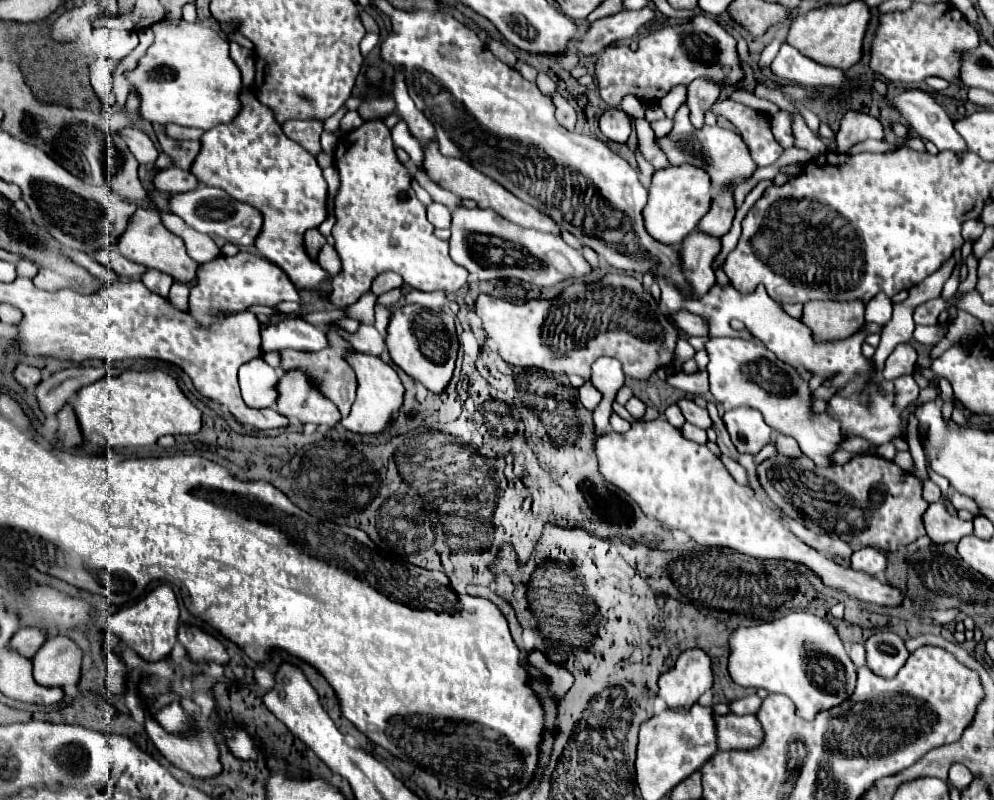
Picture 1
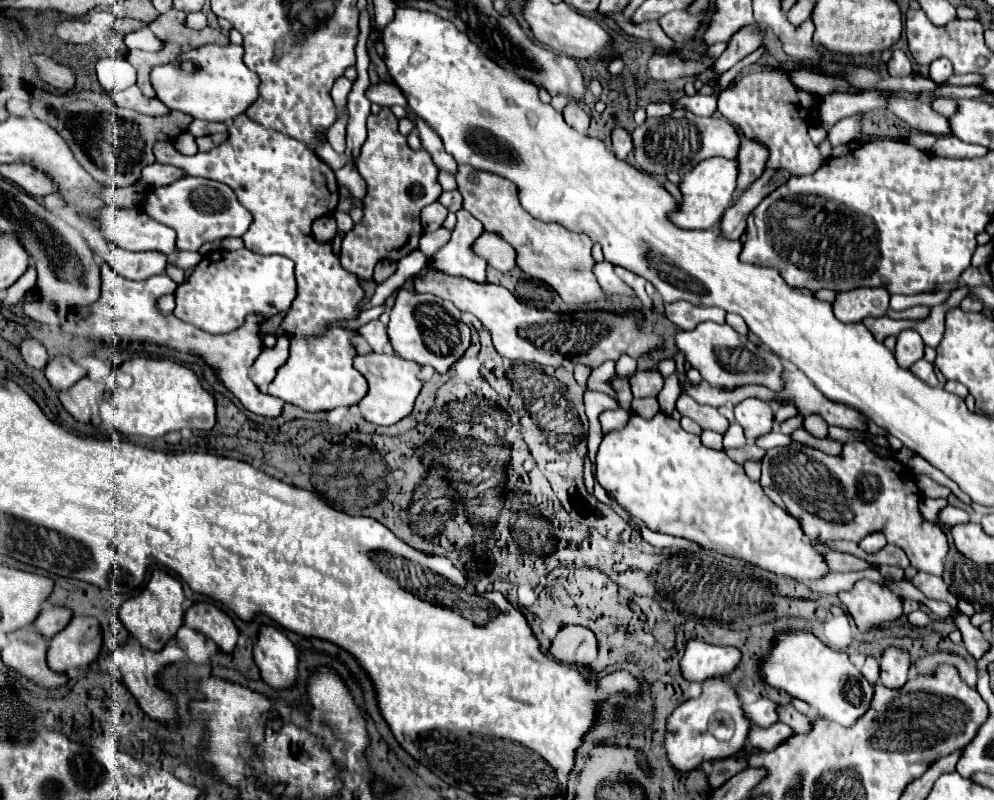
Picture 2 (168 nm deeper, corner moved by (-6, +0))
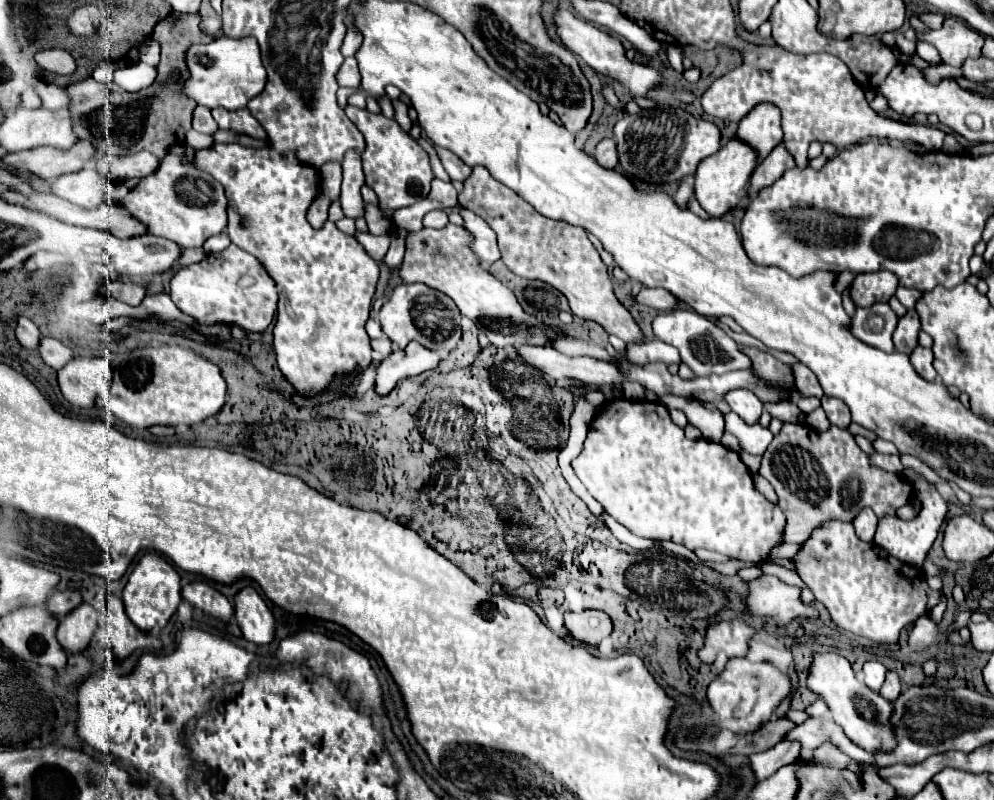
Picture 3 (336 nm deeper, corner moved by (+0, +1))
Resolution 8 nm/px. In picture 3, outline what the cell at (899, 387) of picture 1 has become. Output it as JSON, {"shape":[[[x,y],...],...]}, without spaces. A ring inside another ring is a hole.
{"shape":[[[918,346],[918,348],[910,354],[910,362],[912,362],[914,370],[916,370],[924,380],[936,380],[936,372],[934,372],[934,368],[932,368],[932,350],[930,350],[930,348]]]}

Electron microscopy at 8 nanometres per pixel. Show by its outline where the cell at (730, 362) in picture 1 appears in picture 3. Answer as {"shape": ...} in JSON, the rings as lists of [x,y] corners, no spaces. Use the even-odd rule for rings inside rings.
{"shape":[[[674,310],[674,312],[668,312],[668,314],[656,316],[652,326],[654,326],[654,334],[656,334],[658,340],[678,348],[682,362],[688,364],[696,376],[726,374],[726,372],[732,372],[732,370],[750,368],[750,360],[740,350],[740,346],[722,328],[718,328],[716,322],[708,320],[706,316],[698,316],[692,310]]]}

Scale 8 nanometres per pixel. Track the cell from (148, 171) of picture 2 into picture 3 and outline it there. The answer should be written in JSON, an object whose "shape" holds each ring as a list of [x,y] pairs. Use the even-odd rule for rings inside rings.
{"shape":[[[138,152],[132,156],[102,156],[98,160],[98,172],[108,180],[128,180],[150,176],[158,170],[160,160],[150,152]]]}

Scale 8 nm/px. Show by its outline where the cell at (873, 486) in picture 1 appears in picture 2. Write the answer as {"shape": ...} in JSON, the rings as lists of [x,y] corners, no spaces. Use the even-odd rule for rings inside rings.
{"shape":[[[790,441],[790,445],[774,447],[766,451],[762,459],[762,487],[772,487],[780,493],[786,511],[802,525],[804,535],[810,541],[834,541],[846,539],[860,543],[868,533],[884,531],[888,543],[894,543],[904,549],[912,567],[918,571],[926,571],[932,575],[942,577],[944,573],[944,559],[948,555],[948,541],[942,529],[928,523],[920,515],[920,491],[914,481],[914,473],[896,459],[878,457],[874,451],[868,449],[866,443],[844,443],[840,455],[828,455],[820,449],[814,449],[806,443]]]}

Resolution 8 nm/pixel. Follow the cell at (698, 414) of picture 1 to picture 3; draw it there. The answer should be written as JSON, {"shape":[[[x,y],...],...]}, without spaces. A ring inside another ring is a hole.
{"shape":[[[662,396],[660,404],[664,404],[668,410],[676,408],[682,410],[690,424],[694,424],[706,440],[720,442],[720,436],[724,434],[724,416],[718,410],[708,410],[702,404],[698,404],[692,398],[682,396]]]}

